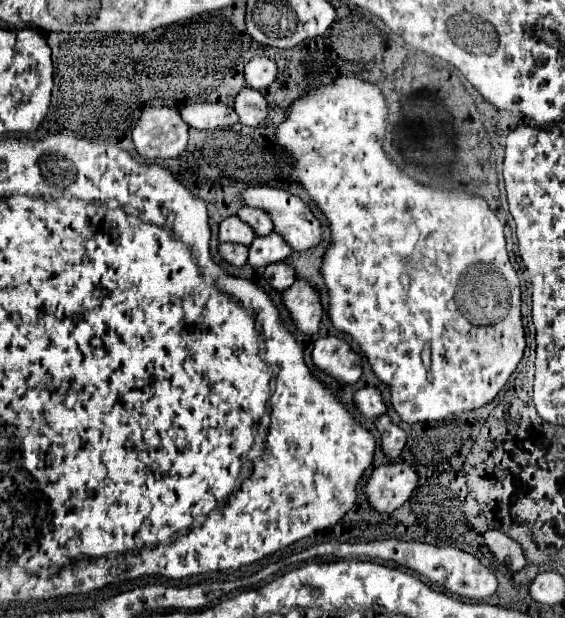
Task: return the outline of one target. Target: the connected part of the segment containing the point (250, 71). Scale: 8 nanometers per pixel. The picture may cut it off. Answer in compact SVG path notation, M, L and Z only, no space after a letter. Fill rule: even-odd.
M254 58L250 60L250 64L246 64L244 76L250 88L262 90L262 88L268 88L276 80L278 68L270 58Z

